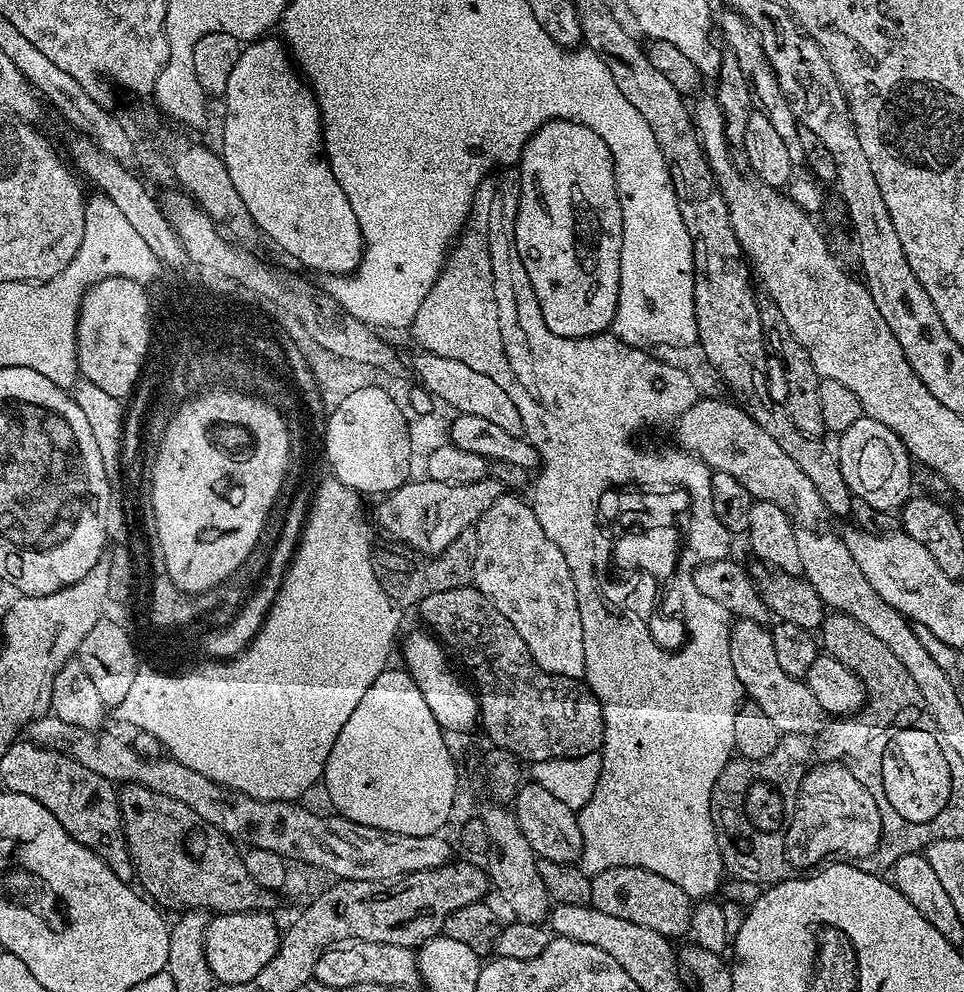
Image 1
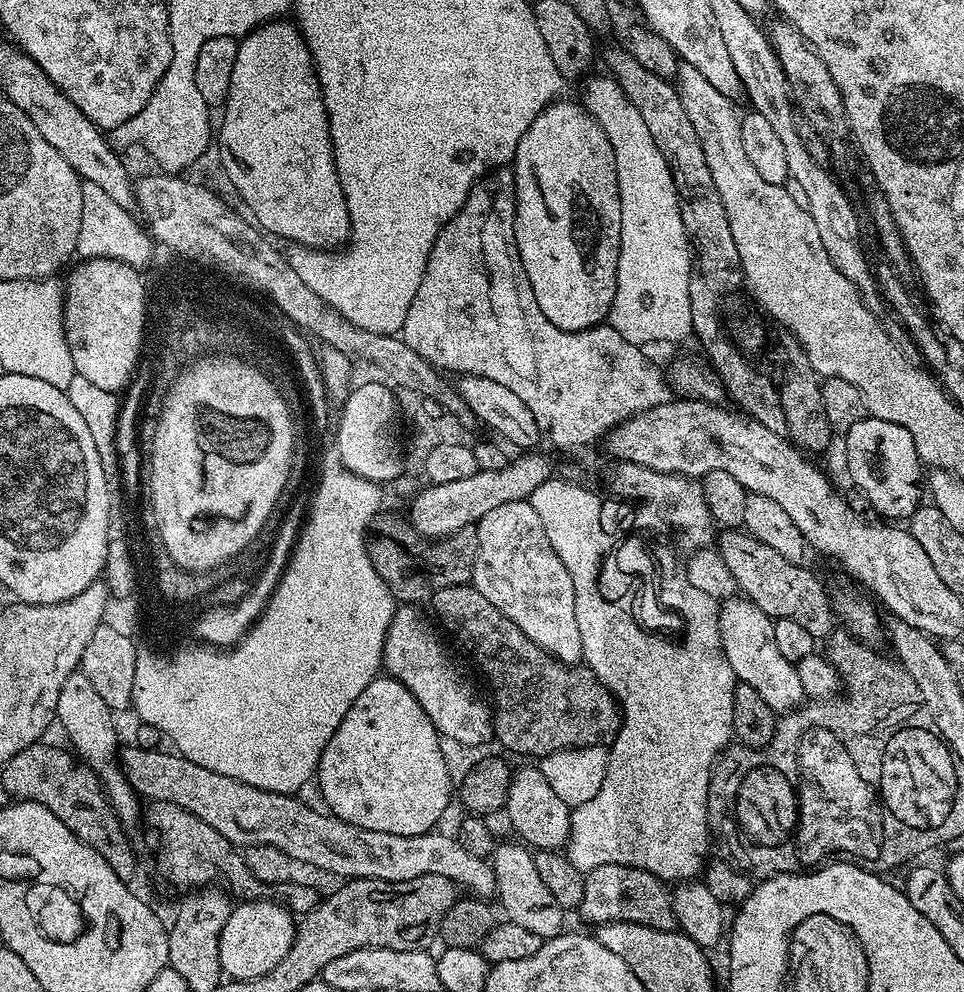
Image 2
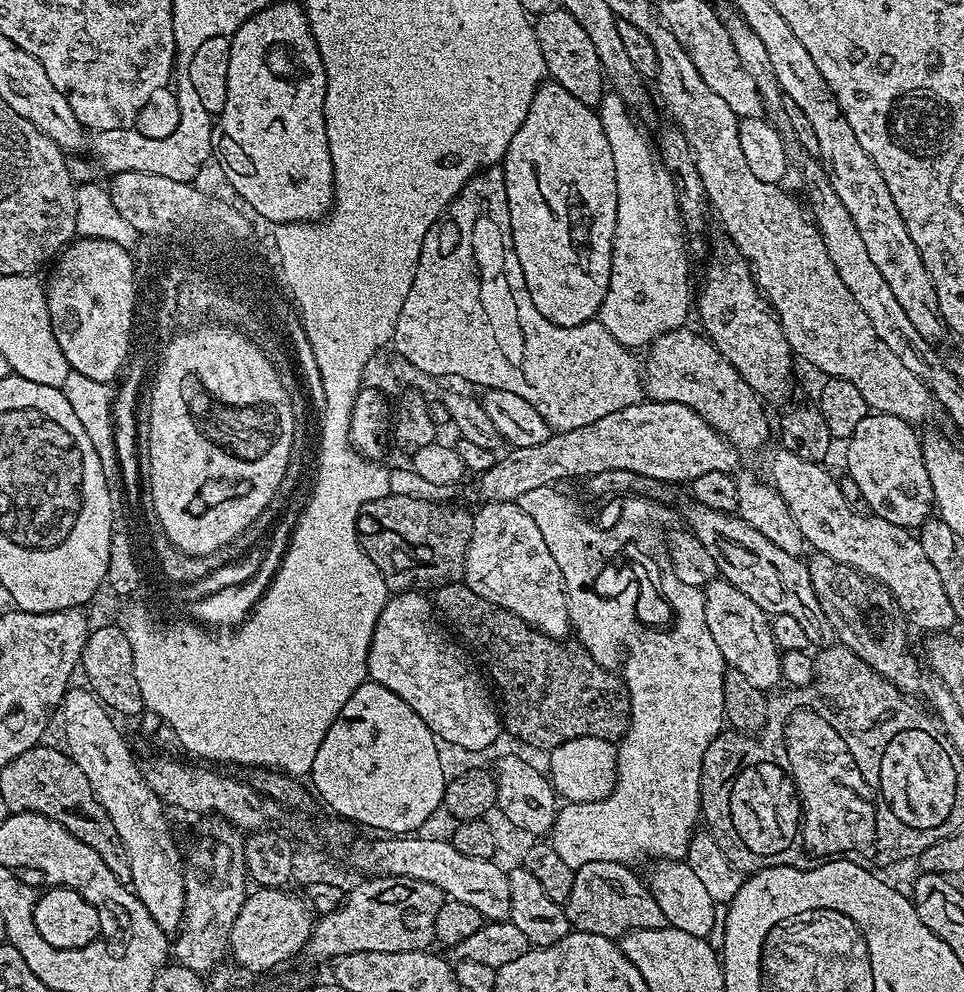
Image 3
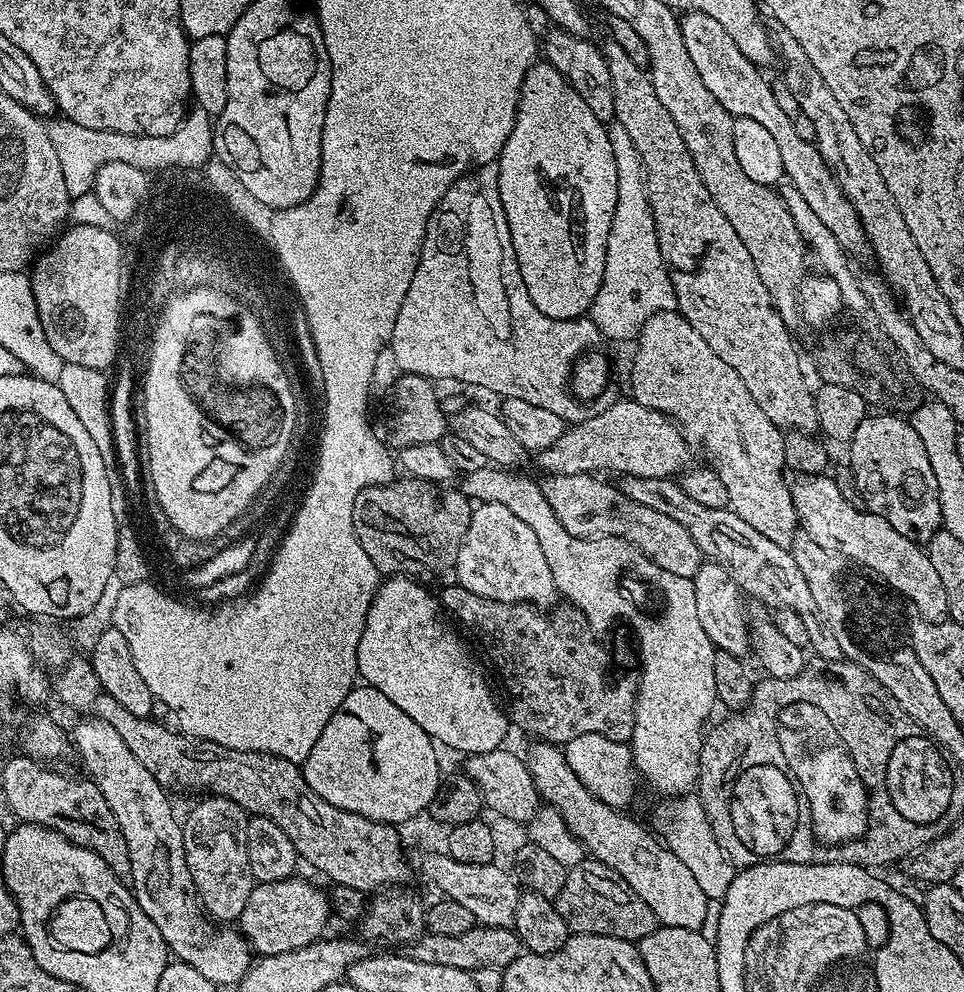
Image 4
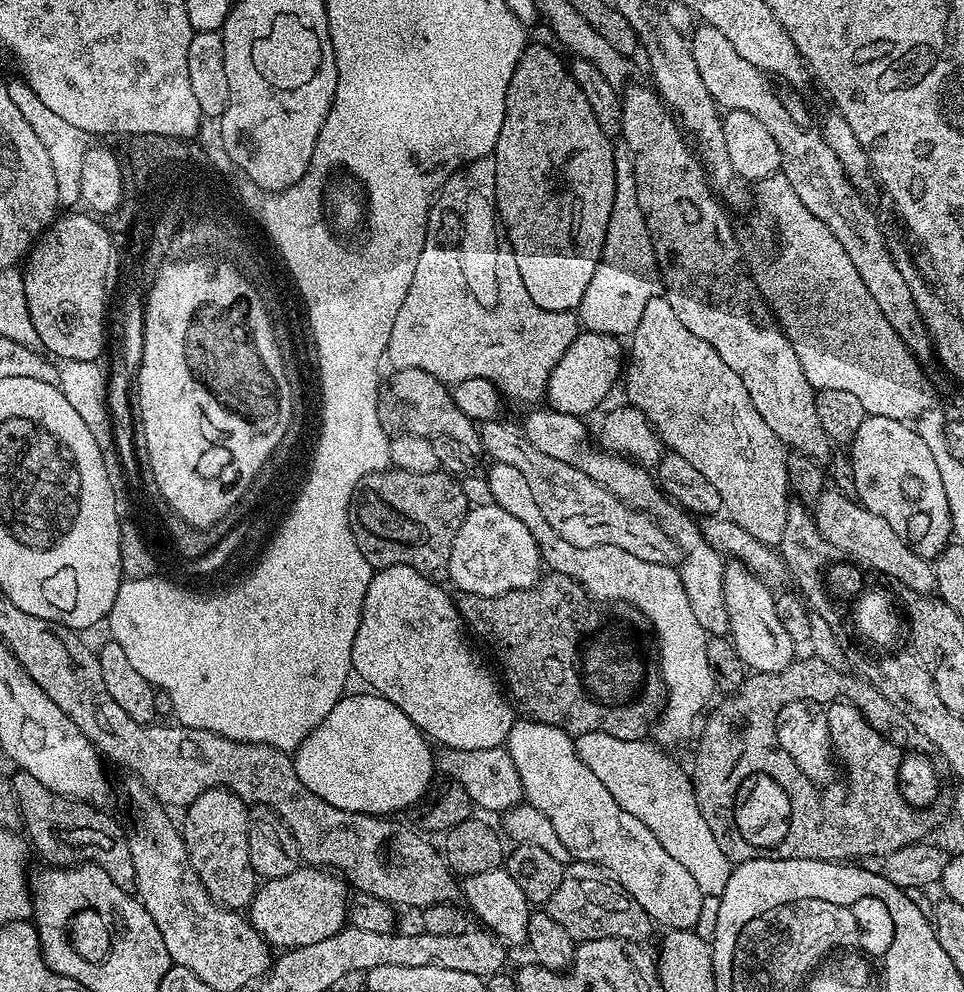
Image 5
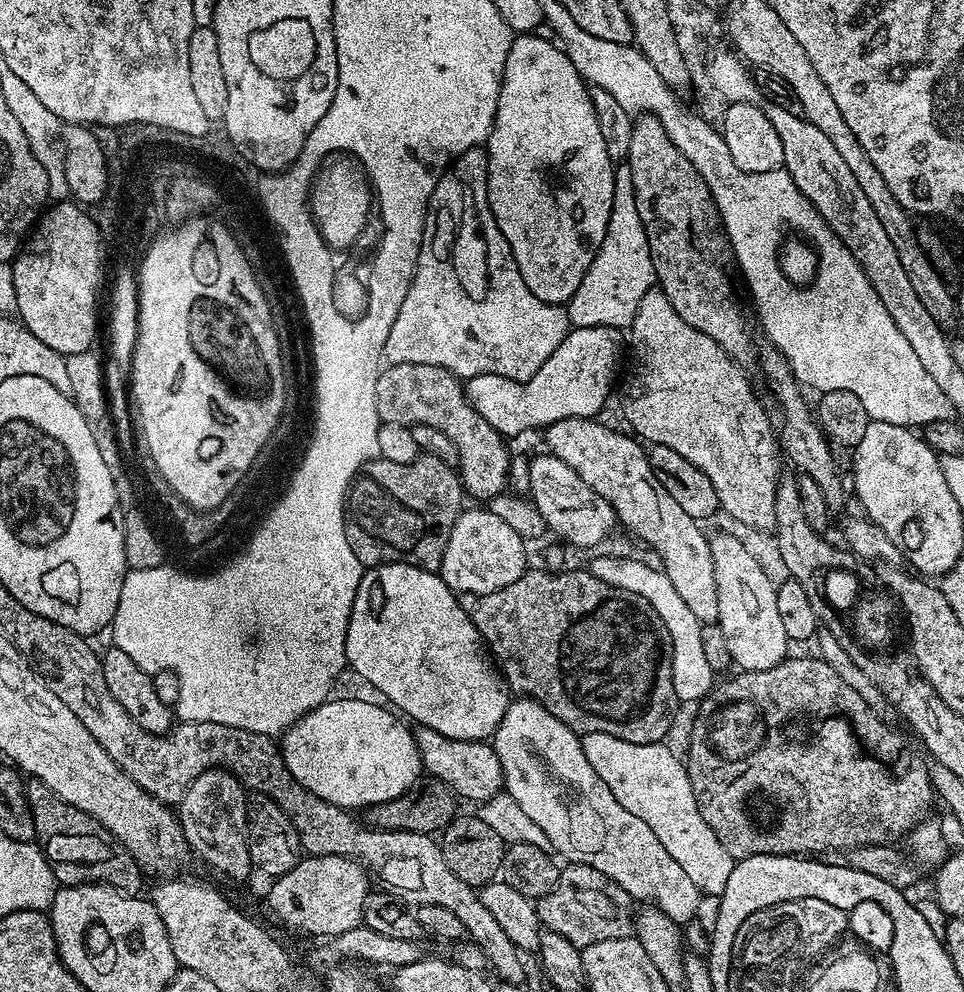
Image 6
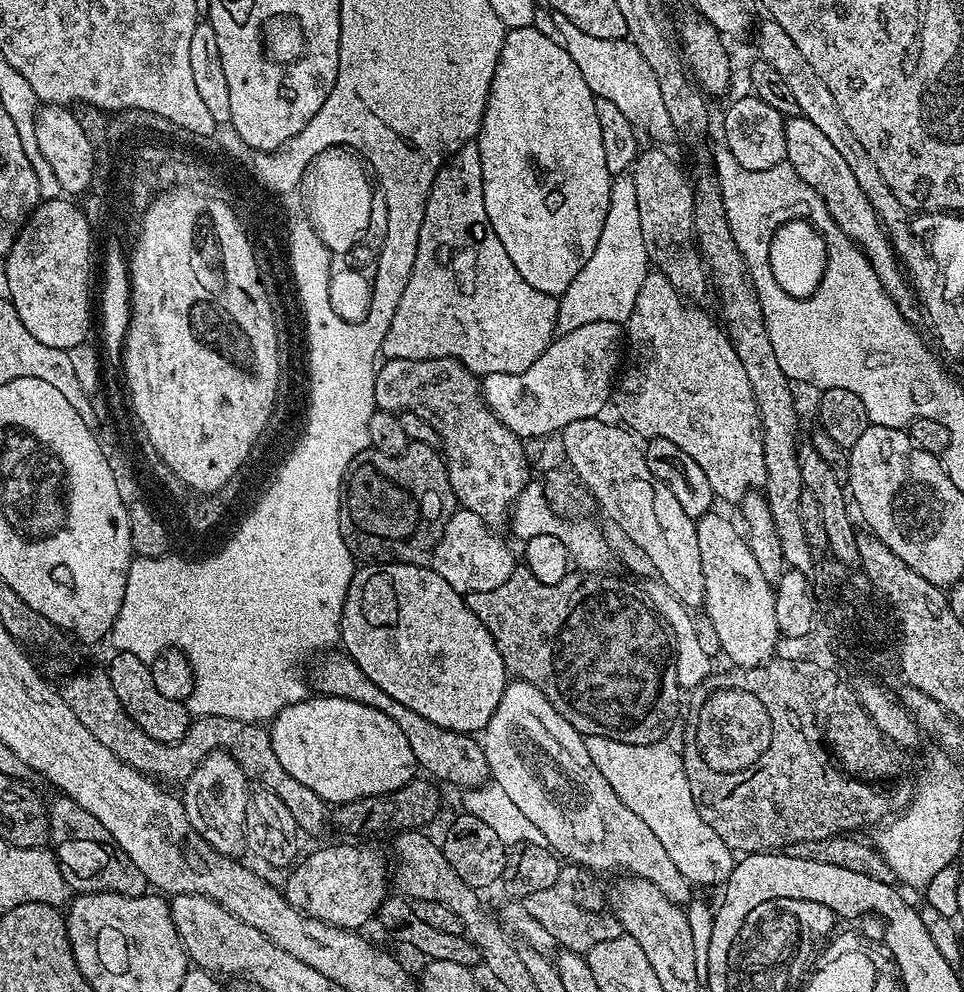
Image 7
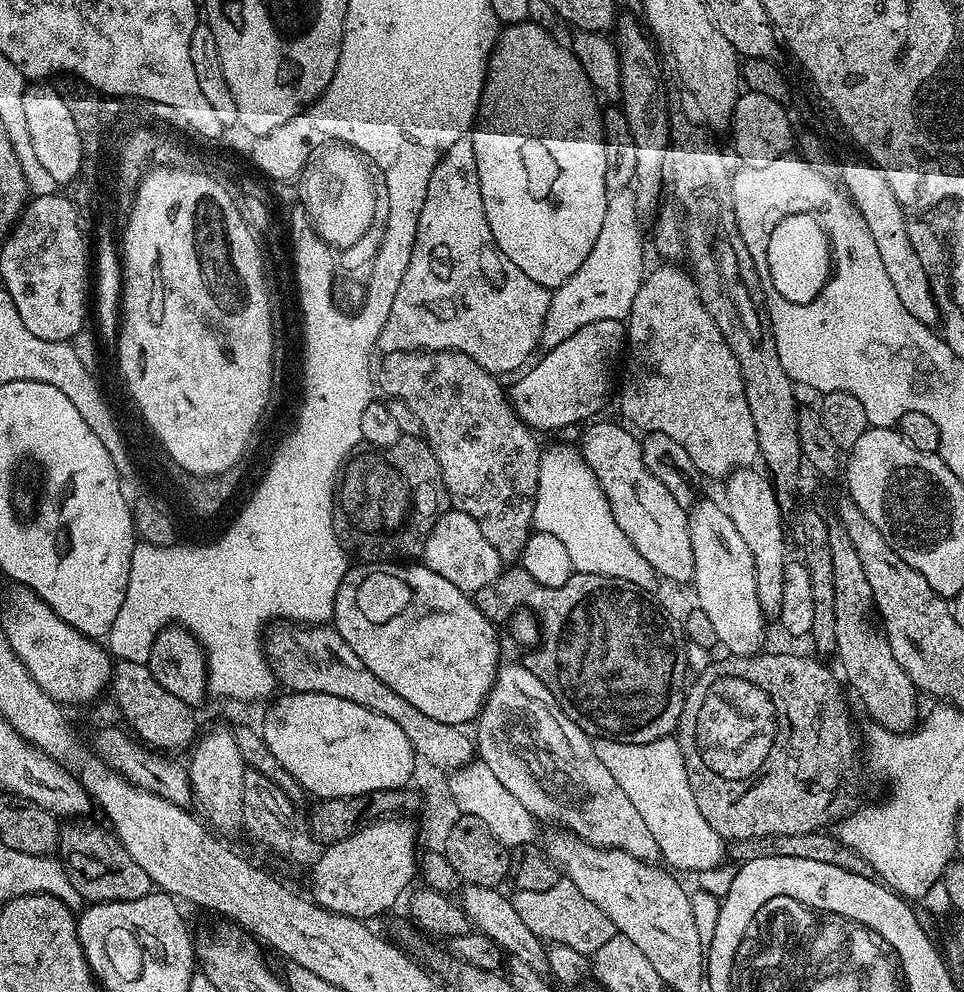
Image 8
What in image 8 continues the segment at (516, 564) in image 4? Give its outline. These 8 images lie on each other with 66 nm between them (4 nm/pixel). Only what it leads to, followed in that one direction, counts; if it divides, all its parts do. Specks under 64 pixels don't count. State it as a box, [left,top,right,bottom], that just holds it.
[422,510,502,594]

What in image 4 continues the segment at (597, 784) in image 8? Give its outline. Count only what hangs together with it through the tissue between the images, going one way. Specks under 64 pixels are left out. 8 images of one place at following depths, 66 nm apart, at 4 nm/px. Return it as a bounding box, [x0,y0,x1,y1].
[526,742,709,930]

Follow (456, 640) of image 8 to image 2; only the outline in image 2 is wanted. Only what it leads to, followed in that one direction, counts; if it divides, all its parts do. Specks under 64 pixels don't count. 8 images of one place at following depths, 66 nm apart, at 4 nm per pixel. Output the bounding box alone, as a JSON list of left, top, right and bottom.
[383,606,494,748]

